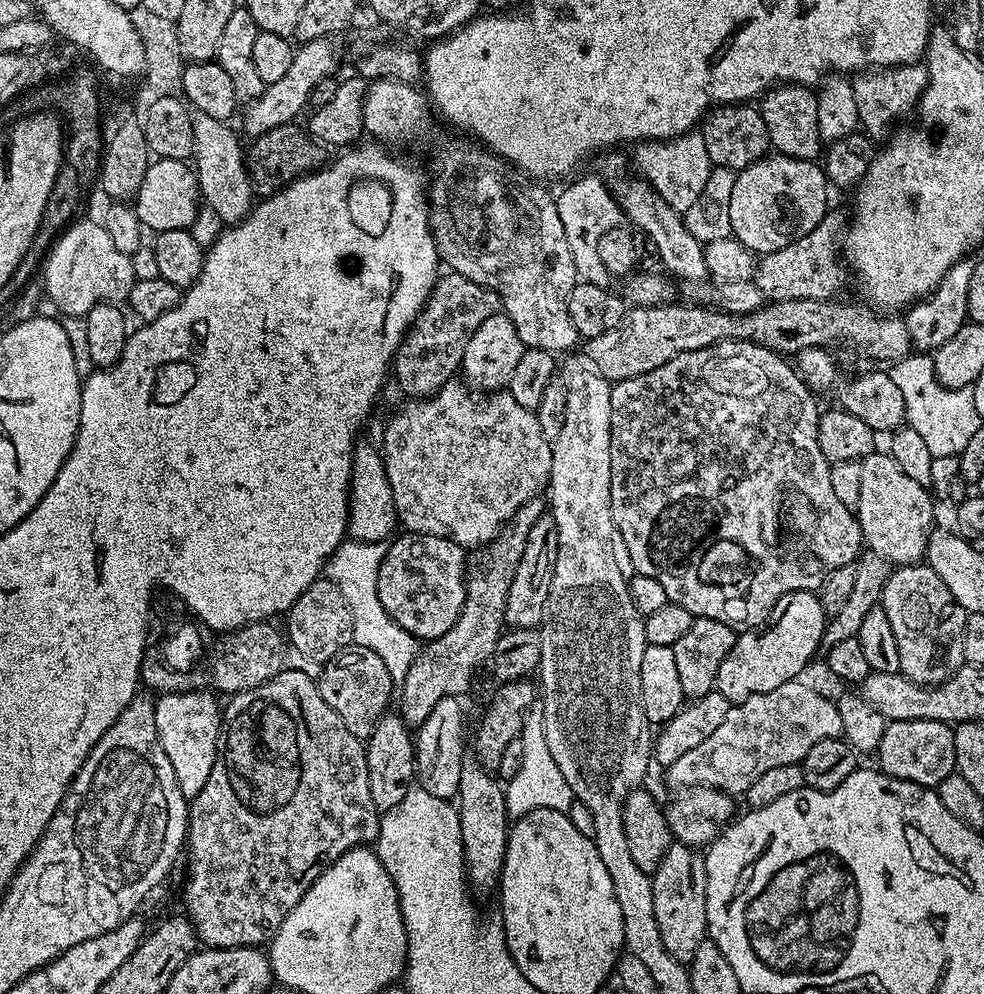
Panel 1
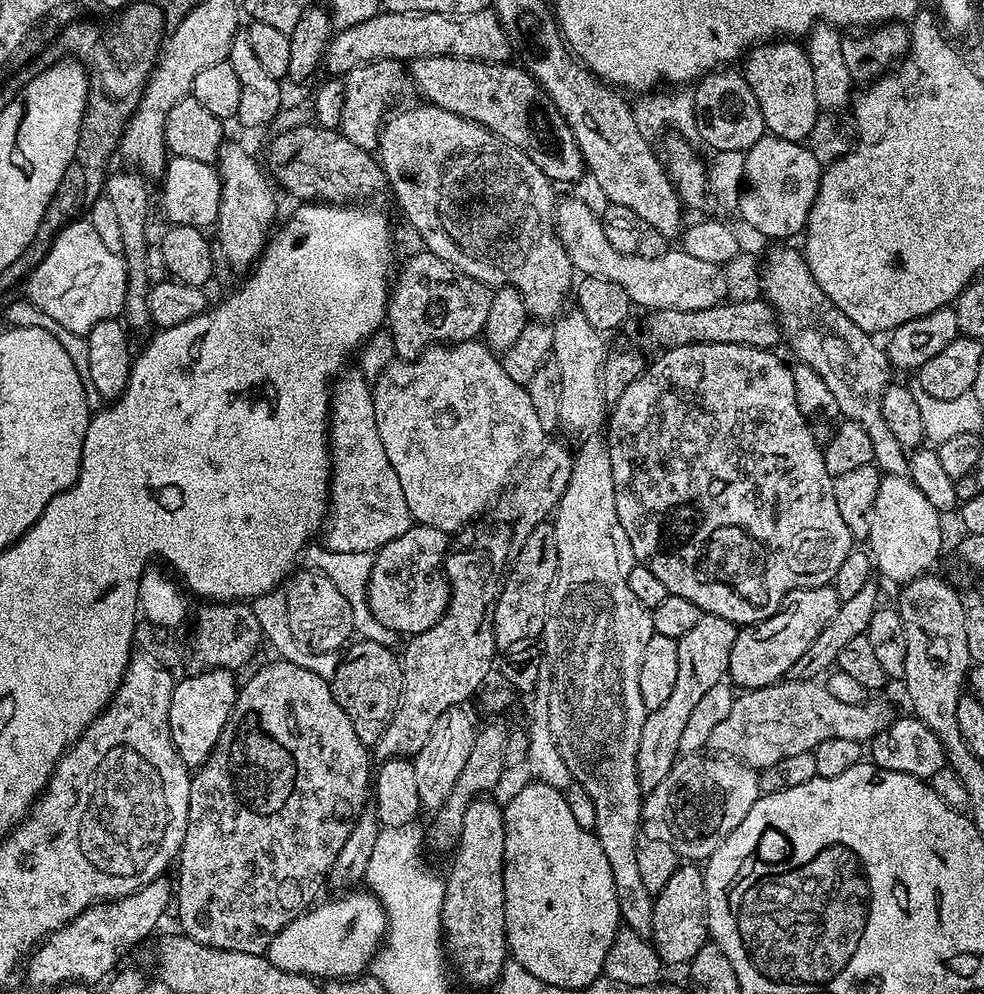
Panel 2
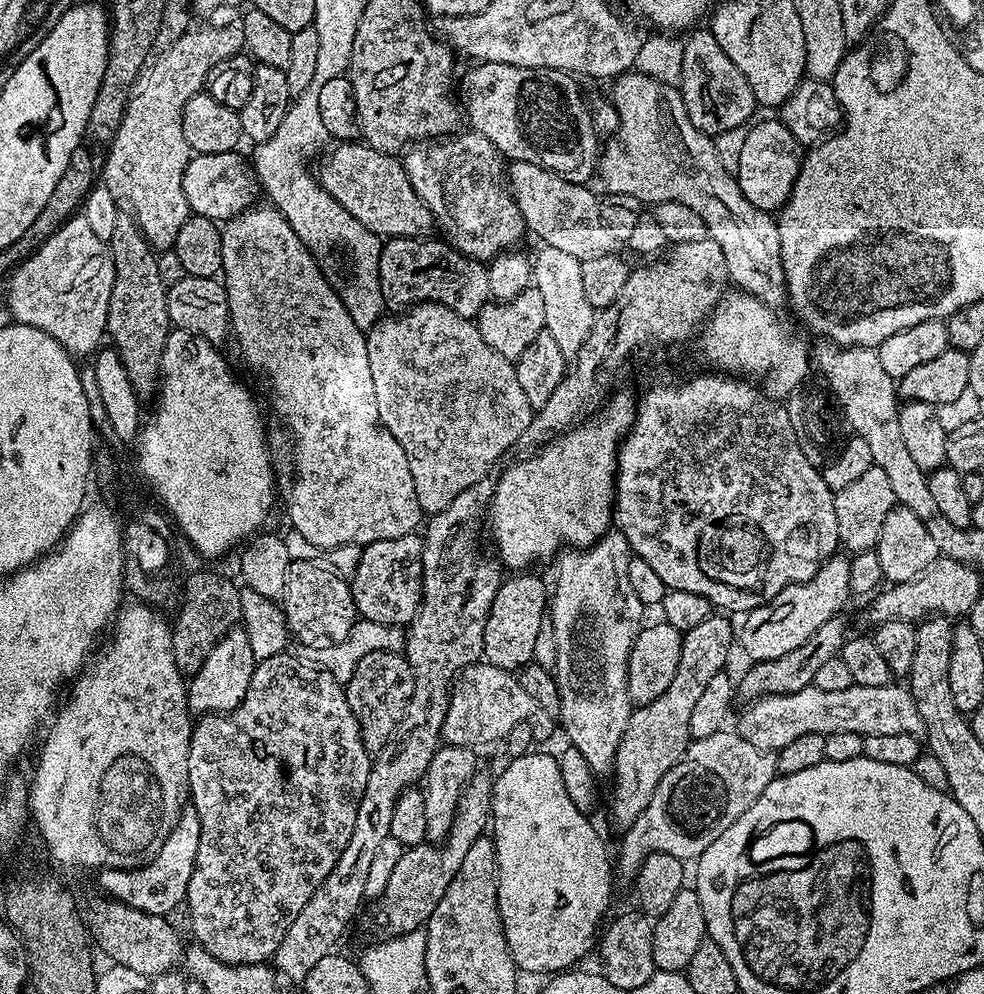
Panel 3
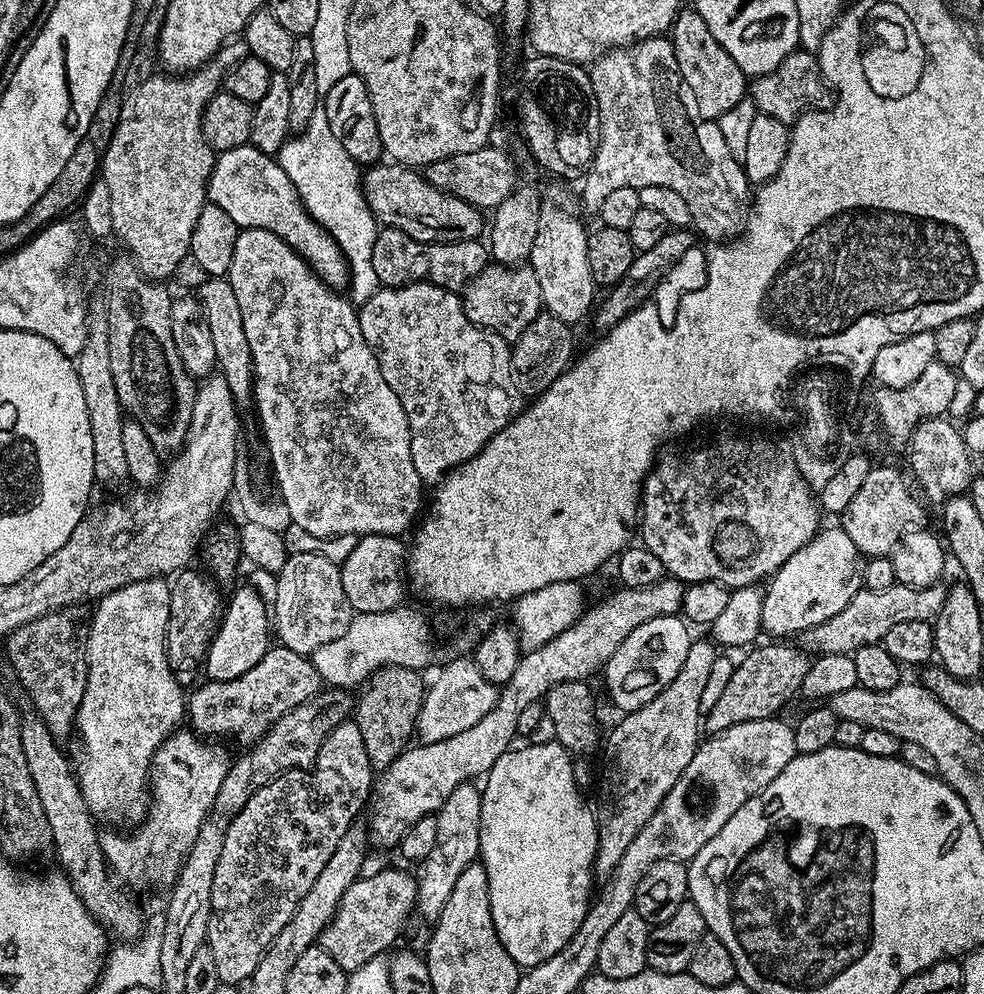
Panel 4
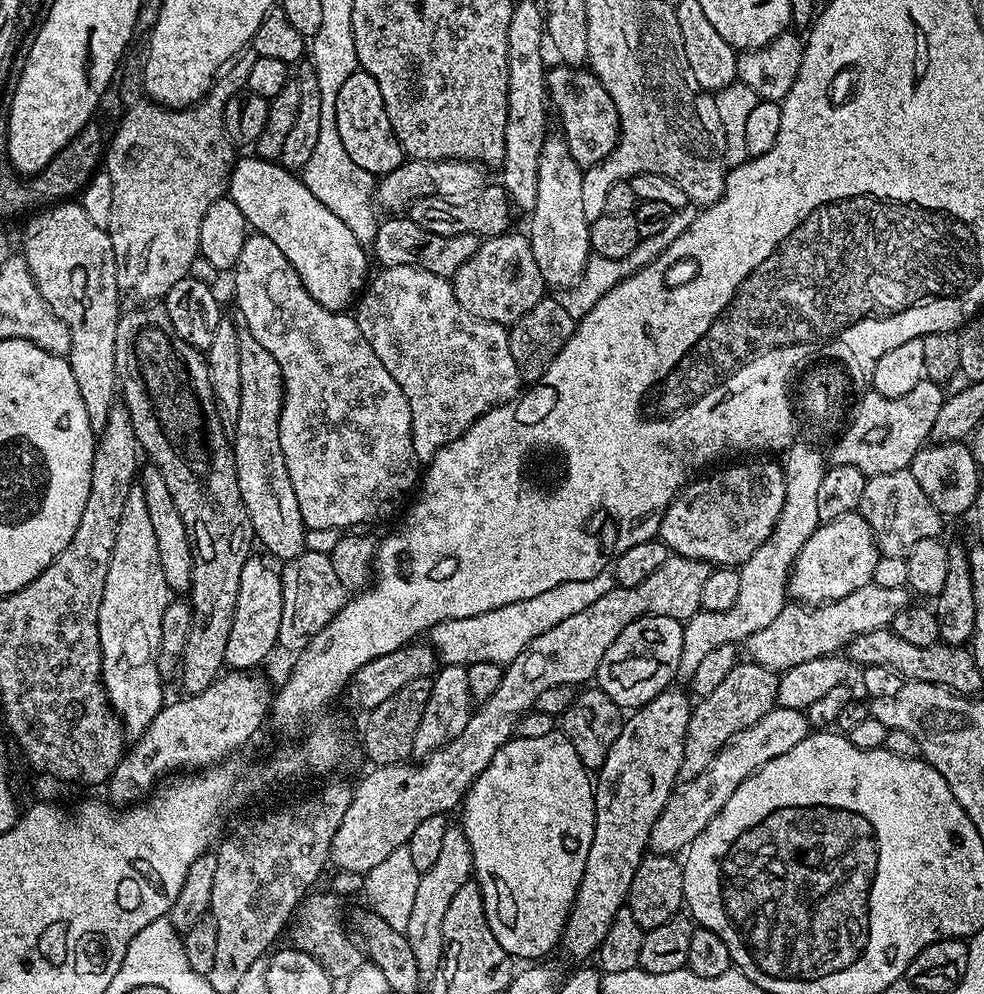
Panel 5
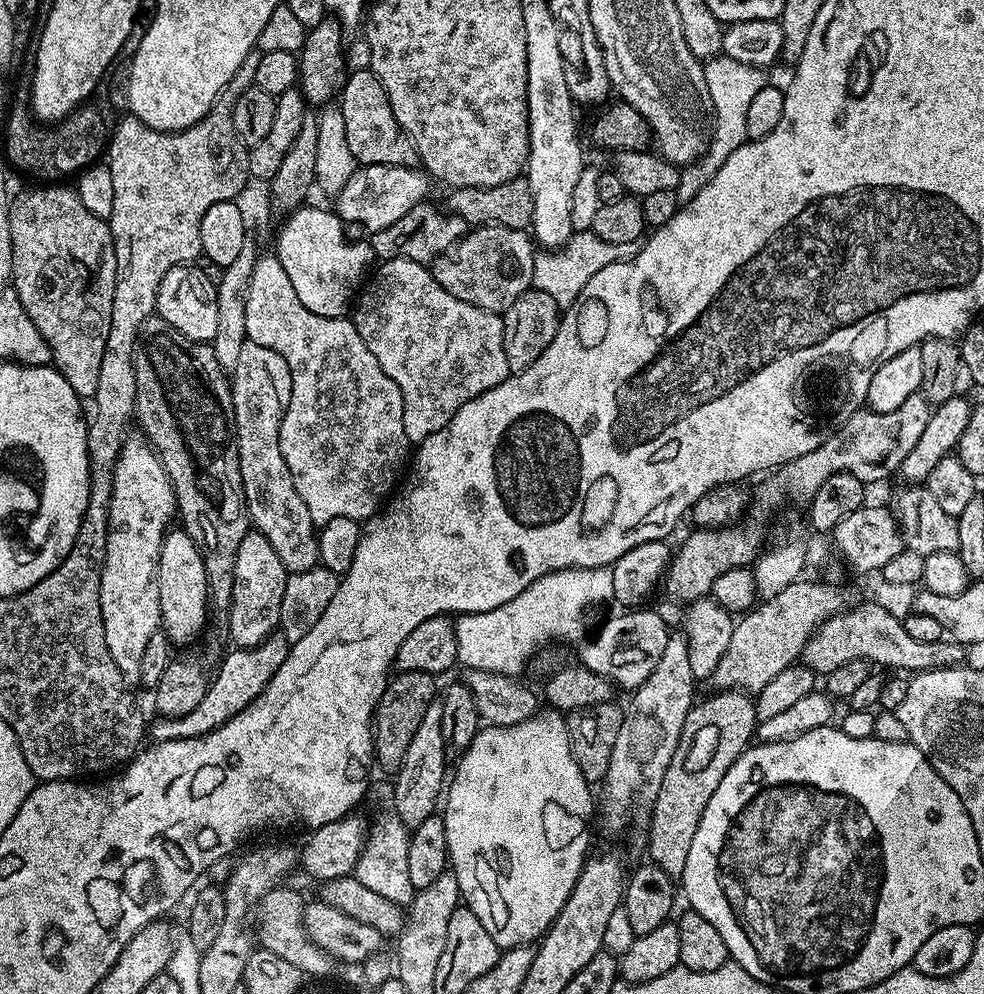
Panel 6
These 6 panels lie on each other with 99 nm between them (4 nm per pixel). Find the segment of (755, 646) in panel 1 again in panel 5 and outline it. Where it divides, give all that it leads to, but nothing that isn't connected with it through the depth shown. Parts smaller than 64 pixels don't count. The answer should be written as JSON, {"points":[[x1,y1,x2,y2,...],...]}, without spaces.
{"points":[[859,511,823,521,814,534,810,534,794,562,788,578,787,595,793,601,809,606,846,598,846,594,854,594,854,590,862,590,862,586,872,583,874,566,878,566,880,558,876,535]]}

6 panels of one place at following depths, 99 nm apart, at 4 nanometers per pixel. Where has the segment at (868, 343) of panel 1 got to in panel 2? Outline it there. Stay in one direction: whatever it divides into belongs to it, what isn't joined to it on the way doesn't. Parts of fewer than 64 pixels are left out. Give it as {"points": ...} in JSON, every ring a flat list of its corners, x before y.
{"points":[[757,298,746,302,721,302,706,310,694,310,693,312,683,312,673,308,662,308,653,311,644,320,644,333,640,340,644,344,649,344,655,350,667,350,677,348,683,344,745,344,751,348,775,349,776,343,781,343,782,333,780,325,774,315,774,309,767,300]]}

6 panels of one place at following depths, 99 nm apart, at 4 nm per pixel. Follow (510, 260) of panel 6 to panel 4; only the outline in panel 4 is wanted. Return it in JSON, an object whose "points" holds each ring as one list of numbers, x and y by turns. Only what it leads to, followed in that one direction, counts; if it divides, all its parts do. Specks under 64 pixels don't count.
{"points":[[489,262,476,277,469,282,462,290,464,302,464,313,470,322,474,322,480,328,487,328,490,332,496,332,503,340,515,342,534,322,534,318,539,316,542,311,542,290,538,286,538,274,534,274,531,266,513,266,510,264,498,264]]}

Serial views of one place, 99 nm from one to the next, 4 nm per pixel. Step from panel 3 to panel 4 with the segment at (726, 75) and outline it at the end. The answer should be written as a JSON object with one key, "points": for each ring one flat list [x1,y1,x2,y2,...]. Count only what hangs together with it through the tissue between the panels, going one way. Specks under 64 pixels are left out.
{"points":[[684,6,676,13,676,20,670,29,670,39,674,54,678,58,683,87,690,97,690,104,695,108,696,115,703,120,719,121,720,116,726,114,726,110,732,110,734,106,738,106,740,100,745,99,746,77,743,70,738,62,734,62,734,58,730,58,730,54,726,54,726,50,722,50,722,46,718,46,718,38,710,34,710,26,702,22,702,14,698,14,695,8]]}

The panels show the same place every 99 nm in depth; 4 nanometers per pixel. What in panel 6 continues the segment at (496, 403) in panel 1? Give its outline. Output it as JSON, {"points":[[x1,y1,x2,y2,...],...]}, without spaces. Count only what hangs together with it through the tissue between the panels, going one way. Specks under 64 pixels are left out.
{"points":[[394,258,383,261,379,266,381,268,377,270,376,277,373,280,371,277,363,285,350,319,362,342,366,342,370,354,378,358,378,366,382,366,382,370,394,378,398,390,402,390,402,422,406,438,409,442,419,442,442,430,442,426,446,426,450,418,454,418,454,414,466,406,466,402,498,386,509,376,504,349,504,322,497,313,470,306,470,302,454,298,450,290,442,290,423,264,406,258]]}

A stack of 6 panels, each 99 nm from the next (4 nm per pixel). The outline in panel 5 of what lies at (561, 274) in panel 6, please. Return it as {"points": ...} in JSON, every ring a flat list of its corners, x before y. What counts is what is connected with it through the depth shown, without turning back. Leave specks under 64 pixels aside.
{"points":[[692,208,673,209,670,218,667,220,667,226,652,236,641,237,639,244,634,246,634,250,630,254,626,254,624,258,610,259,595,254,591,255,584,266,583,274,576,283,559,295,560,304,573,319,579,320,584,317,597,304,597,300,602,294,610,291,618,282,632,275,638,269,652,264,657,257,664,253,673,244,675,238,680,237,689,229,696,213,697,211]]}

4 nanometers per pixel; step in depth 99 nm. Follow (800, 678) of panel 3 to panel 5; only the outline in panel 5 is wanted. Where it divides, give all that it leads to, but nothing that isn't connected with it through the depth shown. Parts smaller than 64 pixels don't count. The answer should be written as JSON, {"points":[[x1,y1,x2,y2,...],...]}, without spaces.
{"points":[[737,662,730,674,722,678,722,682,711,694,699,697,695,701,692,717,688,723,688,733,684,739,684,753,680,766,679,779,692,780,695,776,703,777,708,771,710,762,720,748,734,734,754,726,758,718,762,718,771,708,777,707,780,676,772,669,751,662]]}

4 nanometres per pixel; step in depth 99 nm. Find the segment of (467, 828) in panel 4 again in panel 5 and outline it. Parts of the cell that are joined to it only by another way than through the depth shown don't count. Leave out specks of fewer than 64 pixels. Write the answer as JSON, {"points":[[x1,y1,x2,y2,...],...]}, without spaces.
{"points":[[449,826,444,835,438,858,430,870,420,873,418,890,415,891,414,906,411,907,410,920,403,932,408,939,410,950,414,952,414,959,418,962,421,977,435,976,436,969,440,967,440,955,444,952,444,939,442,938,442,918,446,918,446,910,454,894,462,890,462,886,469,883,472,876,472,851,470,842,466,838,463,827]]}

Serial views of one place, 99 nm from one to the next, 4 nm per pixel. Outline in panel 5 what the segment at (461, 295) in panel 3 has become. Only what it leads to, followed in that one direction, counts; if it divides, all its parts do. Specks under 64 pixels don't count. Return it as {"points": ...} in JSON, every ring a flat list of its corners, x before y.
{"points":[[388,218,388,220,379,225,376,229,376,236,372,239,370,245,371,255,374,257,377,265,393,268,394,266,414,266,426,270,430,274,438,274,445,278,451,278,478,250,481,237,474,234,454,234,453,236,443,236,434,234,426,230,421,224,415,224,407,218]]}

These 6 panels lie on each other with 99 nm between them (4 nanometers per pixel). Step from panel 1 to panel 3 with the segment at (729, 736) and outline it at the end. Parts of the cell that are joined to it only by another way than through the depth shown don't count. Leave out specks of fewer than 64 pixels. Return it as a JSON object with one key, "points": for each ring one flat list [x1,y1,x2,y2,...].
{"points":[[893,682,886,686,858,686,853,683,844,690,822,690,813,686,794,694,762,696,745,707,748,709,740,716,738,731,754,746,773,754,790,746,794,738,802,738,804,734,825,737,850,730,850,734,862,734,865,737,898,735,903,732,919,737,924,730,922,714,918,712,911,691,907,687,899,688,898,684]]}

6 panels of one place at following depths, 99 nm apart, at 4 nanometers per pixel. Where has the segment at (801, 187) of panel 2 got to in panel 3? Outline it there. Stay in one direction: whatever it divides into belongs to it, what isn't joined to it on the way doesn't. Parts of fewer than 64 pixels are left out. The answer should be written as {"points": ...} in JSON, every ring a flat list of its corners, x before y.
{"points":[[779,118,759,120,748,128,746,142,742,142,742,155,738,158,738,170,734,175,742,194,746,194,746,198,750,198,758,210,776,214,794,190,802,163,802,145]]}

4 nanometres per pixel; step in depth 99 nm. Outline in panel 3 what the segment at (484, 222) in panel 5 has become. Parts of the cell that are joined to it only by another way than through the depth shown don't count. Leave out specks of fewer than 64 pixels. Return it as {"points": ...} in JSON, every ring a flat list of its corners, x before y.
{"points":[[340,142,318,168,318,183,366,230,375,236,423,237,433,231,432,211,418,198,403,163,395,155,379,152,363,142]]}

